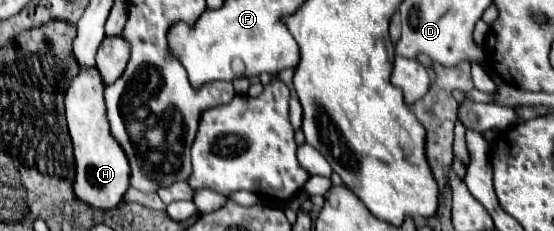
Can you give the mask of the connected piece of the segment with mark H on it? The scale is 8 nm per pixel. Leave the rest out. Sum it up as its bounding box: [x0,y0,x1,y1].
[64,70,130,210]

